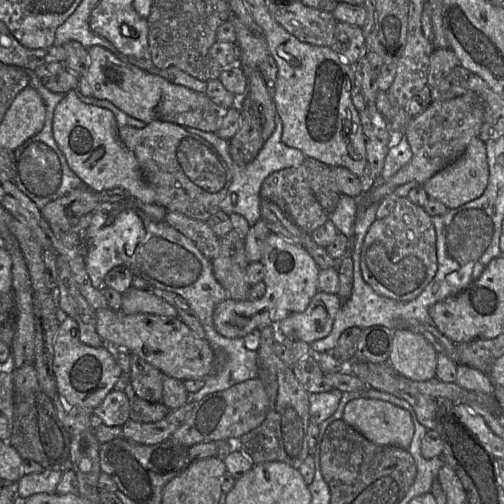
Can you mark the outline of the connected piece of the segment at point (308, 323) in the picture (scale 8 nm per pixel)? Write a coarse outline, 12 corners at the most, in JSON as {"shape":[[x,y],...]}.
{"shape":[[317,292],[277,324],[279,338],[308,344],[332,331],[341,305]]}

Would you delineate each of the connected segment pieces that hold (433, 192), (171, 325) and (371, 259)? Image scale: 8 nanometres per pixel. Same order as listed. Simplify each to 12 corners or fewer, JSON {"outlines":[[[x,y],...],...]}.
{"outlines":[[[475,137],[460,158],[422,187],[455,209],[487,186],[486,144]],[[96,310],[108,345],[205,379],[215,352],[178,317]],[[398,198],[370,226],[365,282],[409,302],[438,269],[432,217]]]}

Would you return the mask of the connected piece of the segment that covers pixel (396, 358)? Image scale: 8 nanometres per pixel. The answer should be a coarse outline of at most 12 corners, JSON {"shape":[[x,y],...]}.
{"shape":[[398,329],[388,364],[410,380],[436,377],[437,352]]}

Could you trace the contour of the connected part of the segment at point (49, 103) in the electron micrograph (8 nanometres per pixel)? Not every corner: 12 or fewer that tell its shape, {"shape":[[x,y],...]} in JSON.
{"shape":[[46,89],[43,128],[12,151],[12,181],[41,209],[88,187],[70,169],[52,132],[66,93]]}

